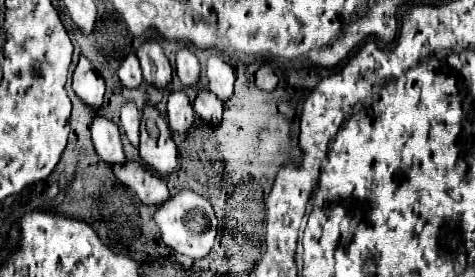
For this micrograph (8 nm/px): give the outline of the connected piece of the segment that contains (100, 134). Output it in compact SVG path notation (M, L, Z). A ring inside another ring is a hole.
M99 116L93 120L91 134L93 134L93 146L95 146L95 150L103 162L107 162L109 166L125 162L125 154L123 154L123 146L121 146L121 134L119 134L117 124Z

